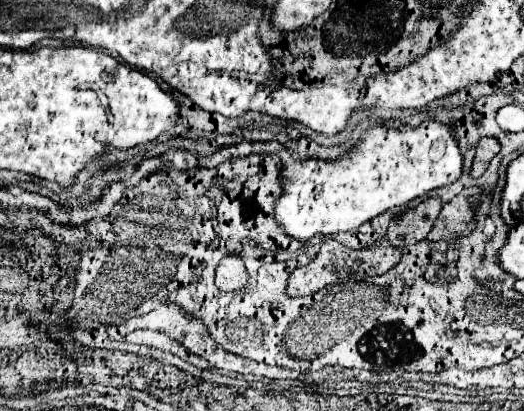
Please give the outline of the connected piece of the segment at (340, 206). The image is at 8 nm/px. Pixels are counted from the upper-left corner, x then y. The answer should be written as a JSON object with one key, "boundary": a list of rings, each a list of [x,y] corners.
{"boundary":[[[425,119],[417,127],[401,125],[387,127],[375,125],[361,133],[353,147],[339,161],[307,161],[299,169],[283,169],[283,179],[289,181],[285,193],[281,195],[275,217],[283,231],[295,239],[311,239],[317,235],[331,235],[341,231],[357,229],[359,225],[387,213],[393,207],[401,207],[417,197],[429,195],[431,191],[455,183],[463,175],[463,155],[455,137],[455,123],[443,123],[437,119]]]}

